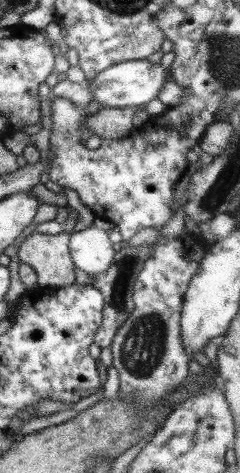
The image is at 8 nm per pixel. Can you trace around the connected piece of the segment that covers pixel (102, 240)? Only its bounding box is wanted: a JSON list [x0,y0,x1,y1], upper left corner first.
[69,226,116,276]

